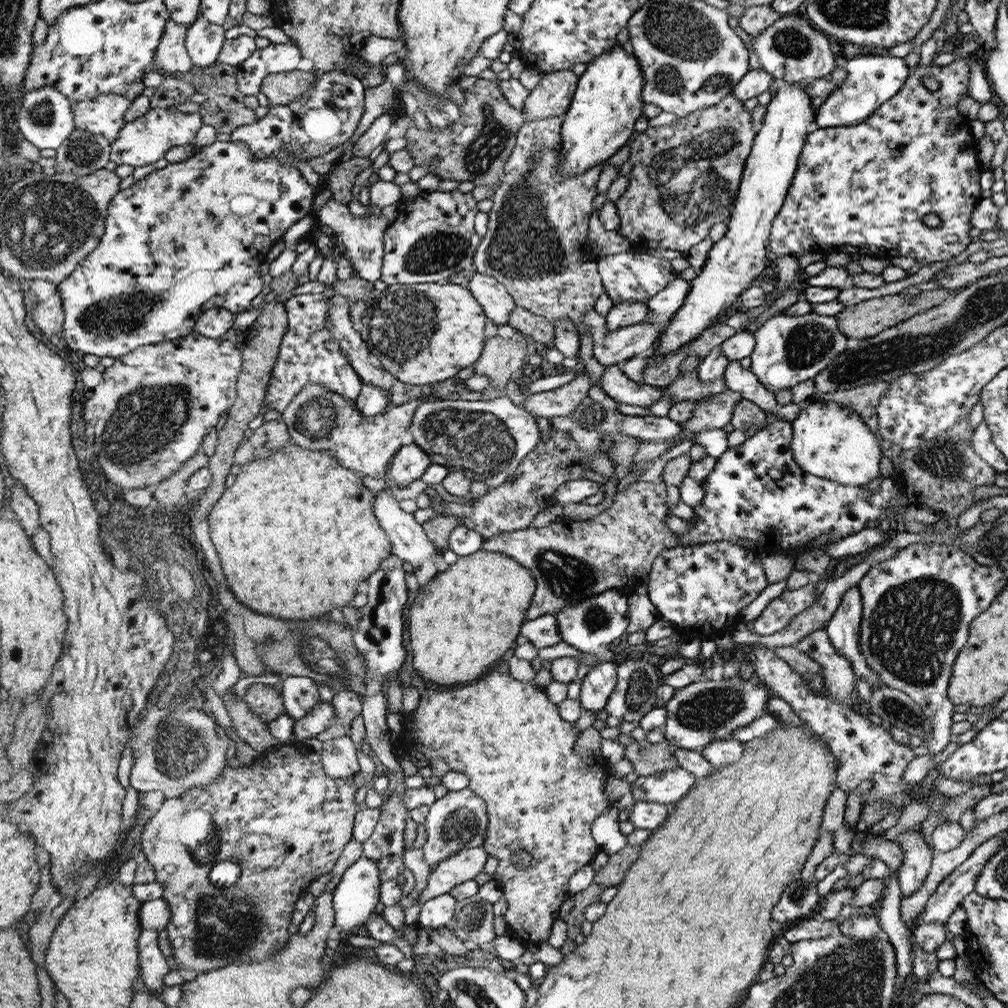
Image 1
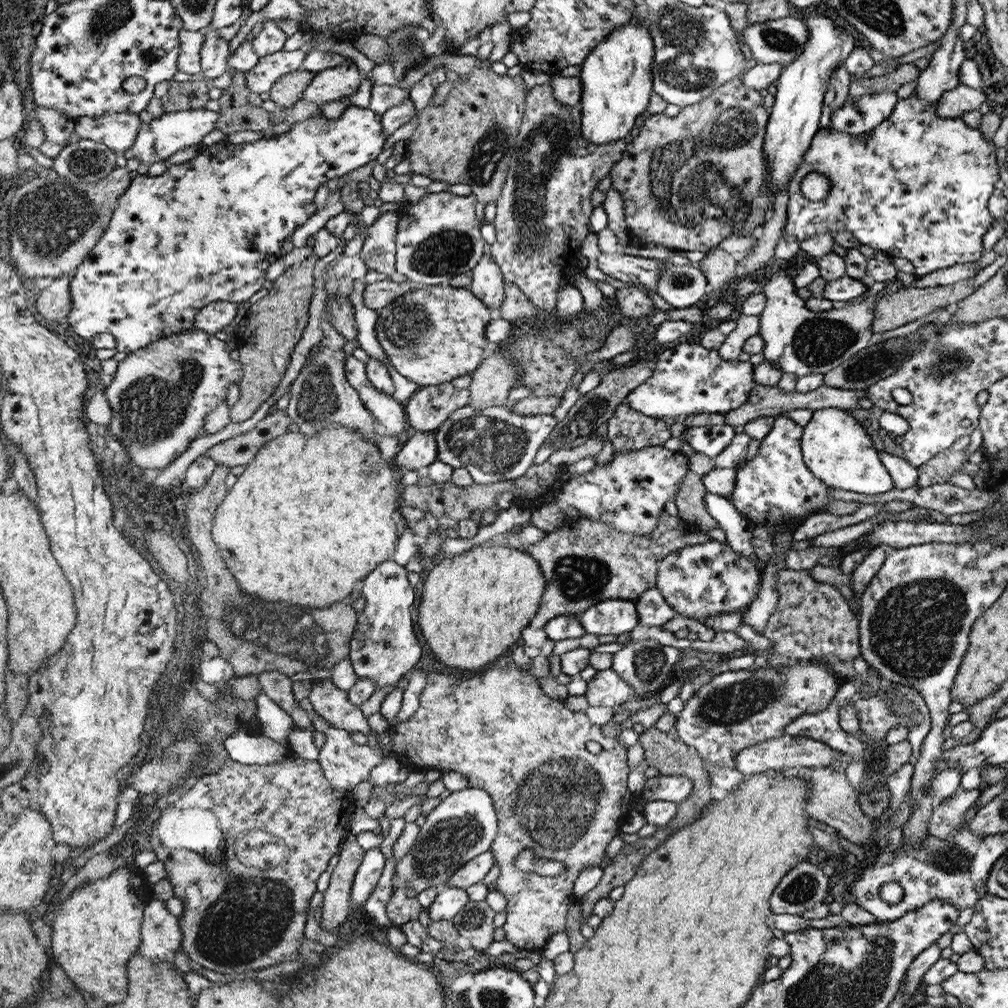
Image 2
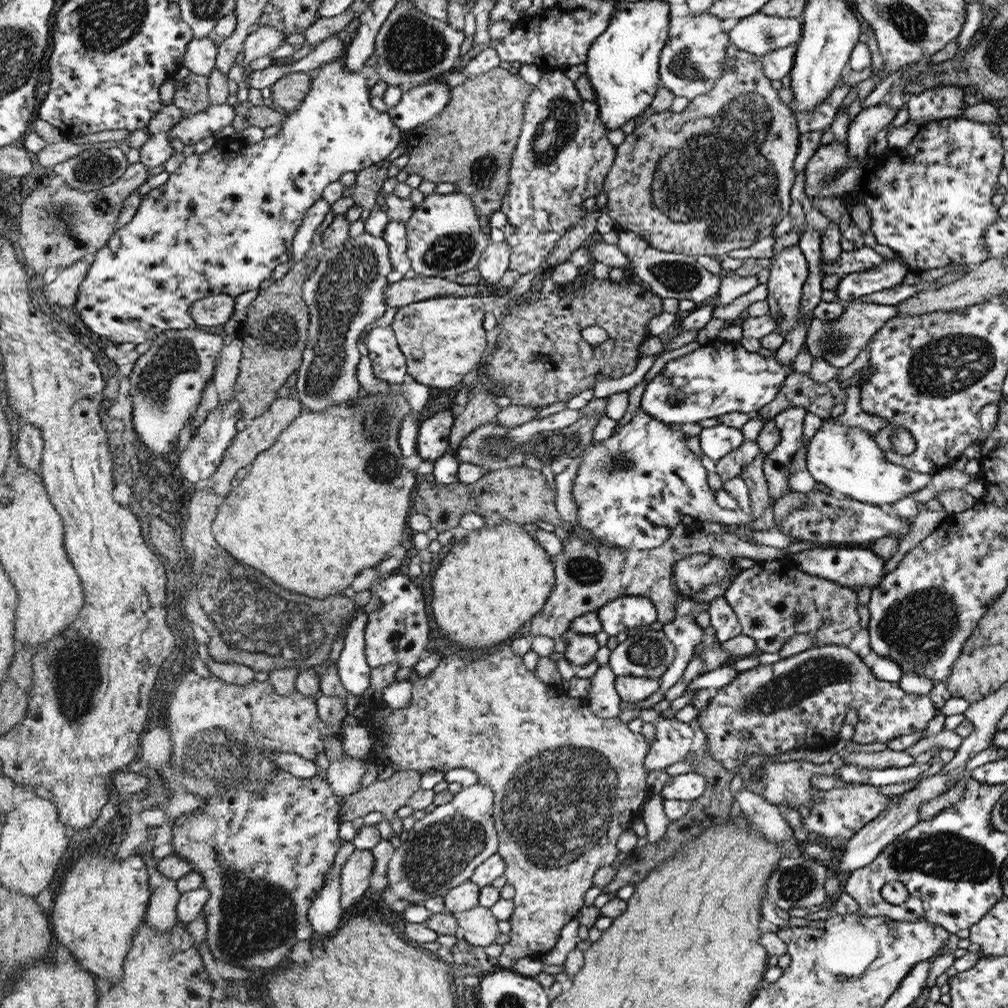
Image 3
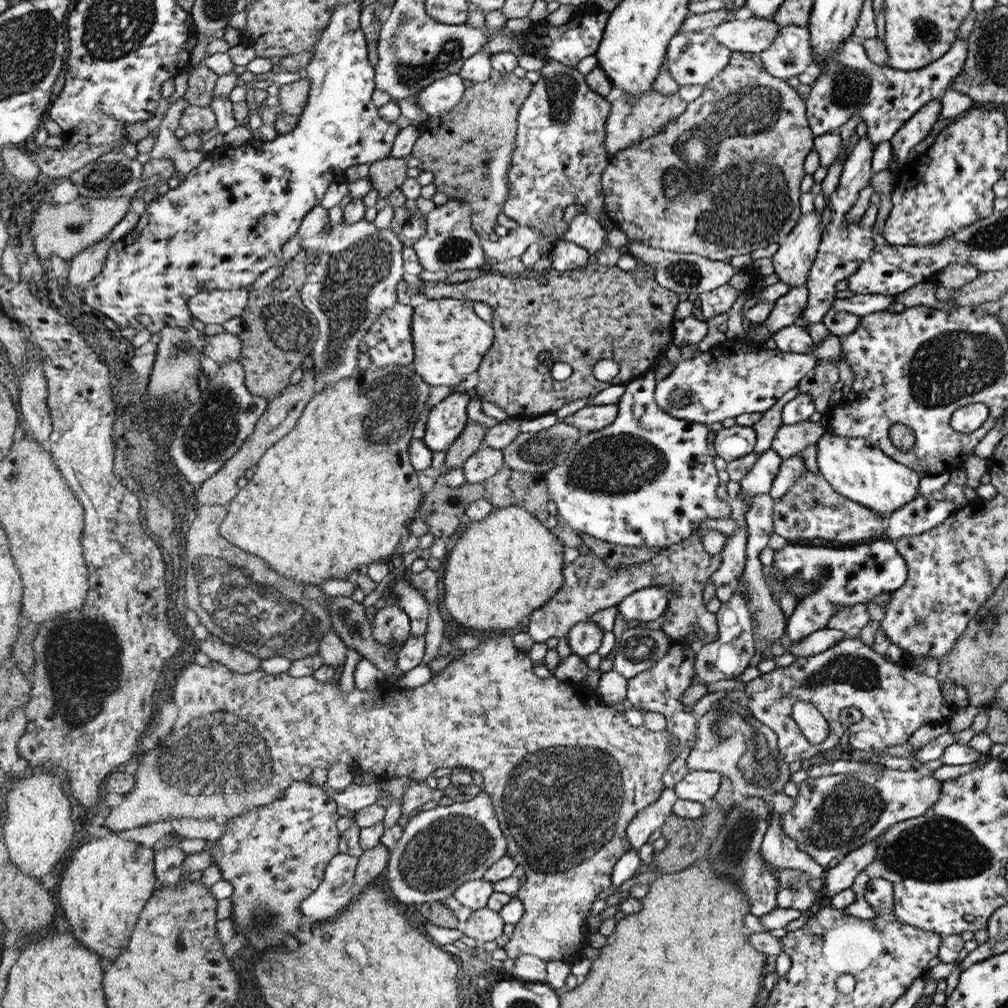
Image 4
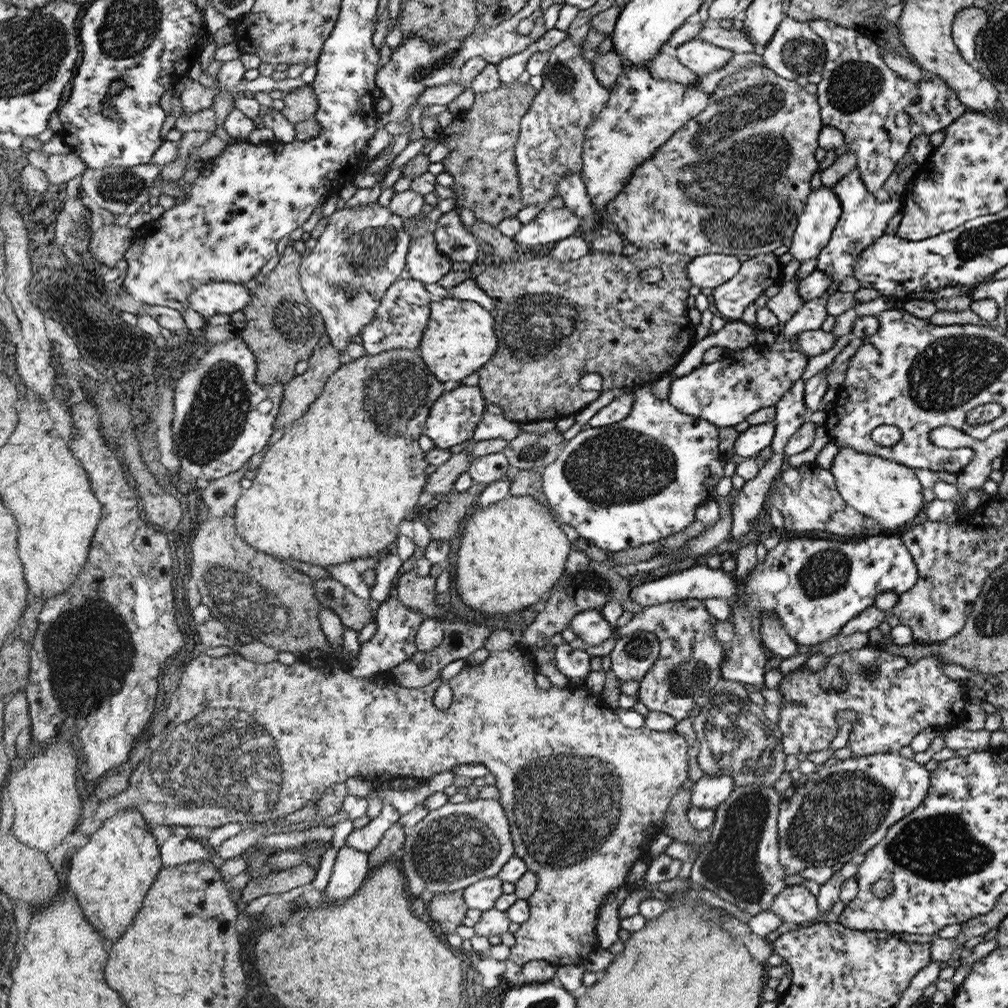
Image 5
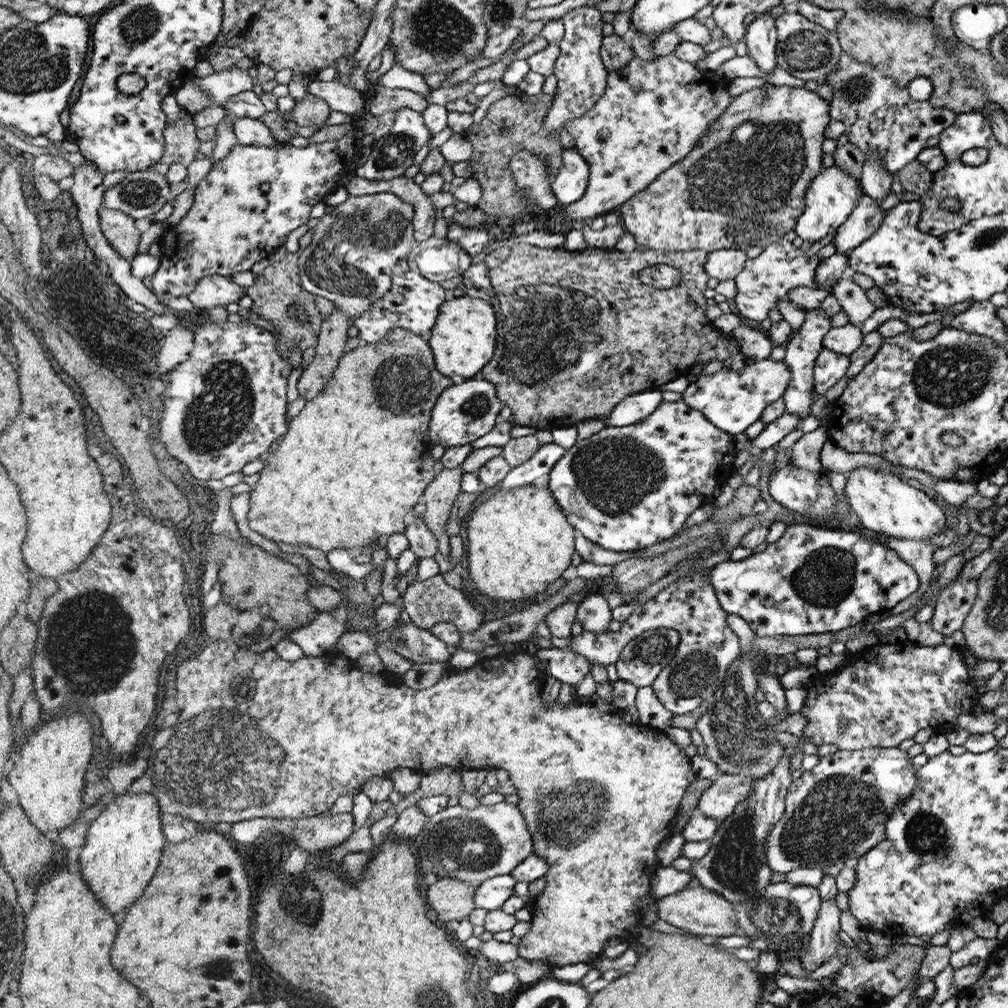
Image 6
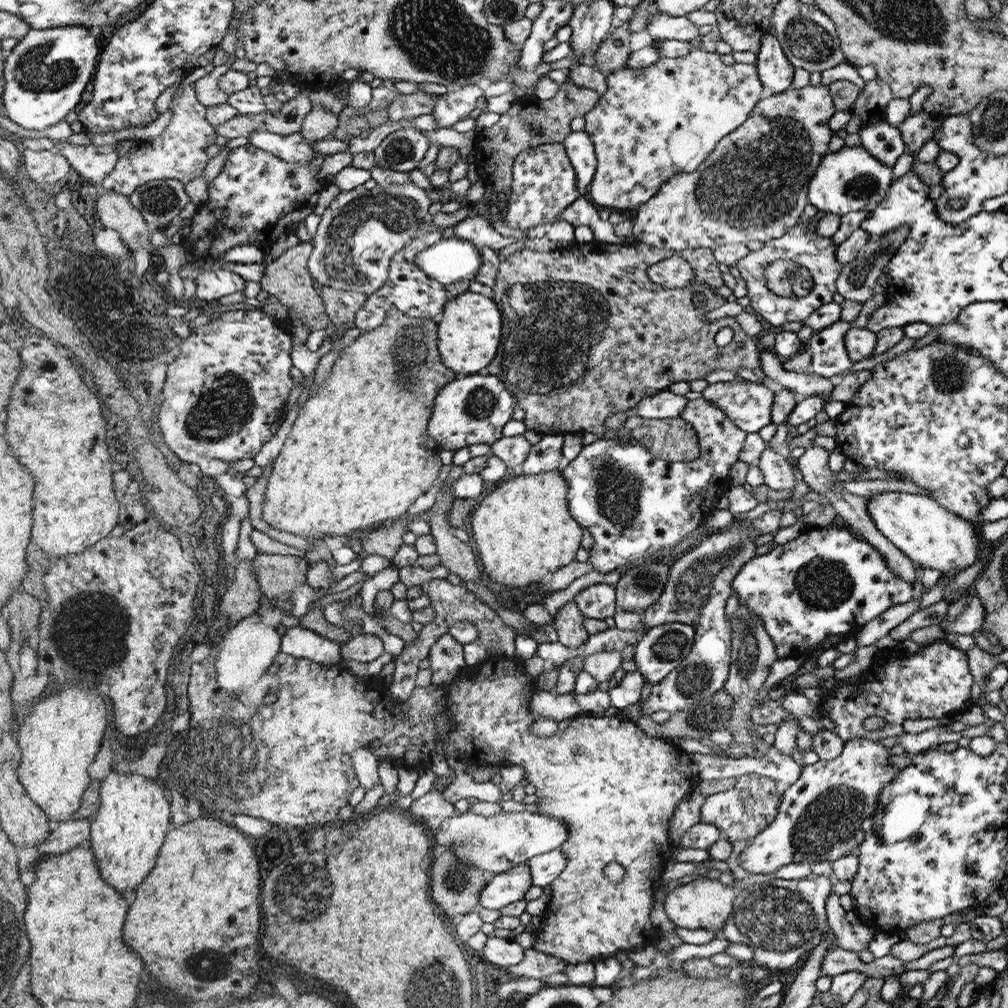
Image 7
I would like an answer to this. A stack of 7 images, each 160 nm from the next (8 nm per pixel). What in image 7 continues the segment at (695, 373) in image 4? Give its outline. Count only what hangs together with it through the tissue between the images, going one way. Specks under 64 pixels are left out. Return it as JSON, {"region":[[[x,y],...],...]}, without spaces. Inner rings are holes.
{"region":[[[748,380],[708,383],[702,391],[702,396],[746,433],[758,433],[760,428],[772,422],[771,406],[775,401],[775,392],[764,383],[754,383]]]}

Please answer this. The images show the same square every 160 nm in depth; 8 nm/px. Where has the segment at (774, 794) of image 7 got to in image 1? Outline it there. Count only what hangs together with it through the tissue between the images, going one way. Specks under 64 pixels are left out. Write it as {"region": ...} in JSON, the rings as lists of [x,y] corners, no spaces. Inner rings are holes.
{"region":[[[685,766],[650,776],[639,776],[630,789],[631,800],[676,803],[694,786],[694,778],[695,775],[688,772]]]}

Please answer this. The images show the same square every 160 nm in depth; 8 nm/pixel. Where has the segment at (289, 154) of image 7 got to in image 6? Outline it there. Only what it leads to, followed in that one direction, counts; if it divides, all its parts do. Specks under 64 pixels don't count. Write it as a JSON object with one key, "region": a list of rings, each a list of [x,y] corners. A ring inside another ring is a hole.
{"region":[[[236,118],[233,122],[233,131],[237,136],[237,142],[241,145],[257,147],[274,147],[280,151],[286,142],[275,140],[271,129],[260,119]]]}

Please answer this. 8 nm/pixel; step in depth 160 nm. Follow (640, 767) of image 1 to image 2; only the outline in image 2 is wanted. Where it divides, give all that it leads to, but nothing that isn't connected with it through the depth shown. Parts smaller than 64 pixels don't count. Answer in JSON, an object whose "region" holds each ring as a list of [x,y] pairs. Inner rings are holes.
{"region":[[[656,728],[646,729],[640,734],[638,742],[644,748],[644,761],[656,768],[660,775],[684,775],[694,782],[700,776],[700,788],[696,789],[700,796],[700,808],[704,808],[702,804],[710,804],[715,800],[706,791],[708,773],[704,769],[704,759],[694,747],[680,741],[676,728],[666,733]]]}

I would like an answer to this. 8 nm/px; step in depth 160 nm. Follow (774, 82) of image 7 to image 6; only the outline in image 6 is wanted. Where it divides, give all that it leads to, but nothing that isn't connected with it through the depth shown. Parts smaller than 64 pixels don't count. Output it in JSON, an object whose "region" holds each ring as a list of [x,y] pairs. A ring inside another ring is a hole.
{"region":[[[768,12],[758,14],[756,20],[747,26],[744,36],[747,54],[764,72],[771,73],[778,67],[776,64],[779,44],[778,30],[775,19]]]}

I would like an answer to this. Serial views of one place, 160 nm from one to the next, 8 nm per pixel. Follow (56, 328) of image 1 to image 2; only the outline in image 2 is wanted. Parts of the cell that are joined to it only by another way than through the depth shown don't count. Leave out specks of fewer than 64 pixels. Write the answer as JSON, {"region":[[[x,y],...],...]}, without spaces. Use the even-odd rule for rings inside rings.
{"region":[[[69,275],[56,279],[54,285],[40,293],[40,312],[47,321],[62,320],[69,317],[74,308],[72,286],[76,275]]]}

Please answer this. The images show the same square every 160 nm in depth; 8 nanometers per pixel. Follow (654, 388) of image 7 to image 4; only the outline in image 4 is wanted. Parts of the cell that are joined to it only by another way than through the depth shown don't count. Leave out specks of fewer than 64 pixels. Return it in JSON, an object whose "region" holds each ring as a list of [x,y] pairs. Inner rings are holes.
{"region":[[[595,257],[590,260],[584,267],[580,267],[579,269],[575,269],[572,271],[558,271],[552,268],[550,271],[542,272],[541,274],[531,274],[528,276],[527,274],[520,277],[504,277],[497,274],[495,271],[487,269],[482,272],[482,275],[476,280],[468,280],[467,282],[462,282],[460,284],[446,284],[446,282],[423,282],[421,292],[423,292],[426,299],[437,300],[437,299],[465,299],[472,302],[482,302],[486,303],[486,305],[490,305],[493,308],[493,321],[492,328],[495,329],[495,340],[494,346],[487,353],[487,356],[484,356],[484,364],[480,364],[480,370],[478,371],[478,380],[479,384],[476,384],[476,394],[478,394],[478,398],[481,401],[493,402],[496,406],[500,406],[500,408],[504,409],[504,412],[508,415],[508,418],[528,418],[532,419],[537,415],[546,415],[548,413],[556,412],[559,408],[568,404],[568,402],[572,402],[573,400],[578,400],[578,398],[591,398],[596,396],[598,392],[604,390],[604,388],[608,388],[608,386],[622,386],[627,382],[630,382],[632,379],[636,379],[640,377],[642,374],[646,374],[646,372],[651,371],[654,366],[658,366],[658,362],[662,356],[666,356],[666,352],[668,348],[671,346],[673,339],[673,321],[674,321],[674,308],[677,304],[680,304],[679,294],[672,292],[671,289],[666,289],[664,287],[660,287],[658,281],[656,281],[656,277],[654,277],[654,268],[650,267],[650,265],[644,265],[641,262],[638,263],[635,270],[632,271],[624,271],[620,270],[617,265],[614,266],[606,266],[600,265],[600,262],[595,260]],[[538,352],[546,352],[549,353],[549,366],[543,365],[537,360],[536,354]],[[598,360],[614,360],[614,362],[618,362],[620,366],[620,372],[616,378],[613,378],[612,381],[600,382],[591,376],[592,368],[594,368],[594,364],[598,362]],[[555,363],[566,363],[572,367],[571,376],[565,381],[555,381],[552,375],[550,375],[550,371],[552,370],[552,366]]]}

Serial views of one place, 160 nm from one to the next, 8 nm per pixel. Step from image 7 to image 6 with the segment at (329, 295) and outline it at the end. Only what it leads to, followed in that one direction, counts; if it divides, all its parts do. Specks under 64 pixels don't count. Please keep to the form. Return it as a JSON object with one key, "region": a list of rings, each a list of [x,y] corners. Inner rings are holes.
{"region":[[[337,306],[322,326],[318,340],[316,355],[310,362],[297,382],[299,396],[309,401],[315,398],[331,380],[340,360],[347,351],[348,328],[352,318],[346,316]]]}

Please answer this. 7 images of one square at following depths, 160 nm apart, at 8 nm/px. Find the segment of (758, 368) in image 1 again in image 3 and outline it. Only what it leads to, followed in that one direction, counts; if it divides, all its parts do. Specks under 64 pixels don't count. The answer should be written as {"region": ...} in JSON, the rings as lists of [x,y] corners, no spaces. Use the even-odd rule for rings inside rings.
{"region":[[[798,244],[774,256],[767,284],[766,301],[769,313],[773,314],[777,322],[775,332],[785,336],[801,320],[800,300],[806,278],[808,278],[808,263]],[[845,304],[840,318],[824,321],[816,317],[809,320],[803,348],[812,355],[812,359],[828,361],[828,364],[843,369],[850,365],[860,351],[867,347],[869,340],[875,336],[887,320],[896,317],[897,308],[884,304]]]}

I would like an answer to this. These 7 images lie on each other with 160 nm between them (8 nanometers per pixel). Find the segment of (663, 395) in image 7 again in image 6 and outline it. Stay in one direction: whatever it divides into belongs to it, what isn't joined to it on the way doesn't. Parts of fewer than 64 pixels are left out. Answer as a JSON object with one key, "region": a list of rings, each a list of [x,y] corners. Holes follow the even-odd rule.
{"region":[[[644,391],[622,399],[616,408],[611,410],[604,424],[608,427],[628,426],[641,421],[662,402],[662,391]]]}

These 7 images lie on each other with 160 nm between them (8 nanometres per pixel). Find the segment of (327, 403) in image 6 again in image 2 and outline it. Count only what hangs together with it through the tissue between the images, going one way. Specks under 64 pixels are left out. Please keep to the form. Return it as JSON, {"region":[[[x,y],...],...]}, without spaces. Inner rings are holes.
{"region":[[[329,426],[324,430],[319,430],[313,436],[306,436],[303,432],[291,433],[276,437],[267,442],[256,453],[255,459],[245,465],[245,470],[239,475],[236,483],[228,489],[226,498],[219,504],[215,512],[215,519],[212,525],[212,536],[215,537],[216,544],[223,553],[224,560],[227,561],[228,568],[234,573],[244,592],[252,596],[258,596],[268,602],[285,602],[286,604],[297,604],[308,608],[328,608],[336,602],[349,602],[349,596],[360,588],[360,580],[364,580],[370,575],[379,564],[385,560],[392,559],[394,546],[398,546],[398,528],[392,520],[396,512],[396,503],[400,507],[402,490],[400,482],[402,472],[395,466],[395,461],[391,464],[384,462],[380,455],[378,445],[372,444],[357,431],[357,428],[344,428],[343,426]]]}

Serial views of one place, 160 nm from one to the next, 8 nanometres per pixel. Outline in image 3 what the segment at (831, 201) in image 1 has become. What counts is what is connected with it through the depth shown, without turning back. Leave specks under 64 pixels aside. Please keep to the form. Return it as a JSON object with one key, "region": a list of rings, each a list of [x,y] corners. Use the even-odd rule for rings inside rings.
{"region":[[[963,118],[940,119],[926,123],[919,129],[914,138],[905,148],[887,148],[881,155],[866,156],[865,160],[860,165],[849,165],[851,158],[849,157],[849,148],[846,143],[839,140],[832,140],[829,144],[821,144],[818,150],[812,155],[812,158],[807,162],[804,173],[804,192],[806,196],[814,202],[819,198],[841,198],[843,206],[849,209],[855,203],[864,204],[870,216],[872,217],[872,228],[876,242],[882,246],[888,246],[892,249],[902,261],[906,261],[911,270],[916,272],[934,270],[936,268],[952,267],[952,265],[980,265],[988,259],[988,246],[984,244],[984,231],[988,229],[990,224],[996,221],[999,216],[997,206],[992,204],[992,196],[996,194],[998,188],[998,176],[1002,170],[1002,156],[1004,156],[1004,148],[1002,148],[1002,135],[1000,135],[1000,127],[996,123],[981,123]]]}

